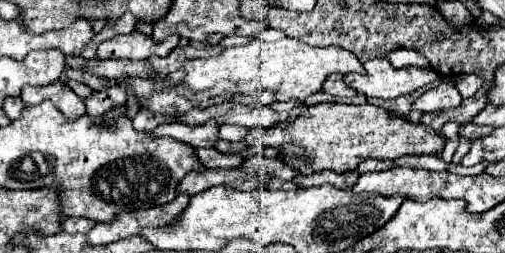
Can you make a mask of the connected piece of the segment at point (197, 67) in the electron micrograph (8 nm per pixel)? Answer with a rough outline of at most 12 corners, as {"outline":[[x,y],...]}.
{"outline":[[252,40],[184,62],[188,90],[254,82],[302,100],[328,74],[364,72],[340,46]]}

